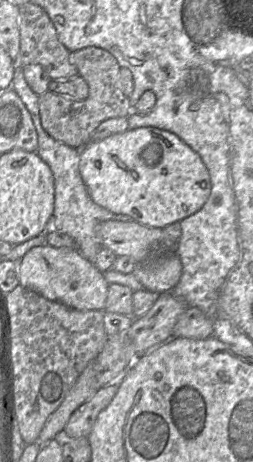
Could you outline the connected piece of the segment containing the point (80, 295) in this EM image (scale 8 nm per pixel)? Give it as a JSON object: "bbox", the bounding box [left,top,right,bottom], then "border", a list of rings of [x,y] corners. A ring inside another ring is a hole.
{"bbox":[19,243,109,311],"border":[[[46,243],[31,248],[19,261],[19,284],[79,311],[104,311],[109,286],[103,273],[76,248],[53,247]]]}

